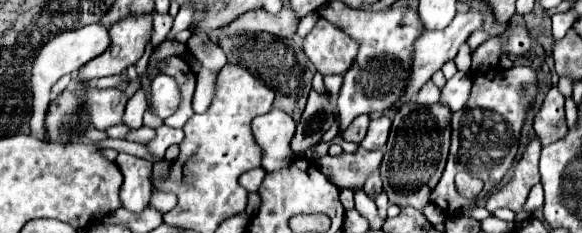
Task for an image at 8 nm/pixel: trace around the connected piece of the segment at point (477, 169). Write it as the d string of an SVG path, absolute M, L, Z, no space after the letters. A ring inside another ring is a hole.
M515 66L509 70L493 68L483 74L473 76L473 90L463 110L453 112L451 128L451 152L445 166L445 174L441 176L441 182L433 188L431 202L445 210L447 214L455 214L457 210L465 210L475 206L483 196L469 200L457 194L455 188L455 174L465 170L485 182L485 186L495 186L501 182L505 172L511 168L511 162L517 154L519 146L519 132L527 114L527 108L536 100L539 91L537 72L529 66Z

